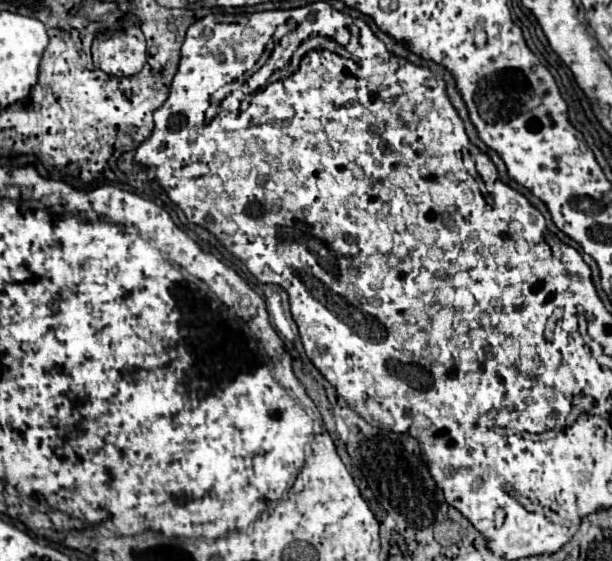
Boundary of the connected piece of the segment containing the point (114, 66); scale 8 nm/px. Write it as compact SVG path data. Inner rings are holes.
M128 26L122 32L98 34L92 44L94 64L106 74L128 77L140 72L146 56L146 40L138 26Z

